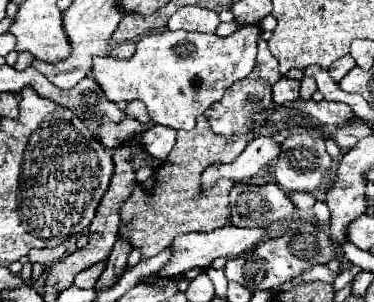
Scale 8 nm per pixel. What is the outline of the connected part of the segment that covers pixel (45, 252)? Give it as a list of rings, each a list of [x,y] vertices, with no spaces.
[[[61,244],[61,246],[57,246],[57,248],[31,250],[31,252],[29,252],[29,260],[31,260],[31,262],[39,262],[39,264],[43,264],[43,266],[51,268],[57,260],[61,260],[61,258],[65,256],[65,252],[67,252],[67,248],[65,248],[63,244]]]

